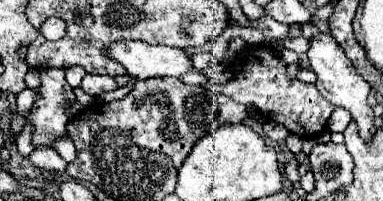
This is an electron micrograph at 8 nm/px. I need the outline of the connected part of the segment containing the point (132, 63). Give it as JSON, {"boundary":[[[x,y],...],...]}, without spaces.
{"boundary":[[[114,41],[108,49],[106,55],[120,63],[128,75],[138,77],[138,79],[148,79],[148,77],[164,77],[164,75],[172,75],[172,77],[180,77],[188,71],[192,71],[192,59],[182,51],[182,49],[174,49],[174,47],[160,47],[160,45],[148,45],[144,41]]]}

